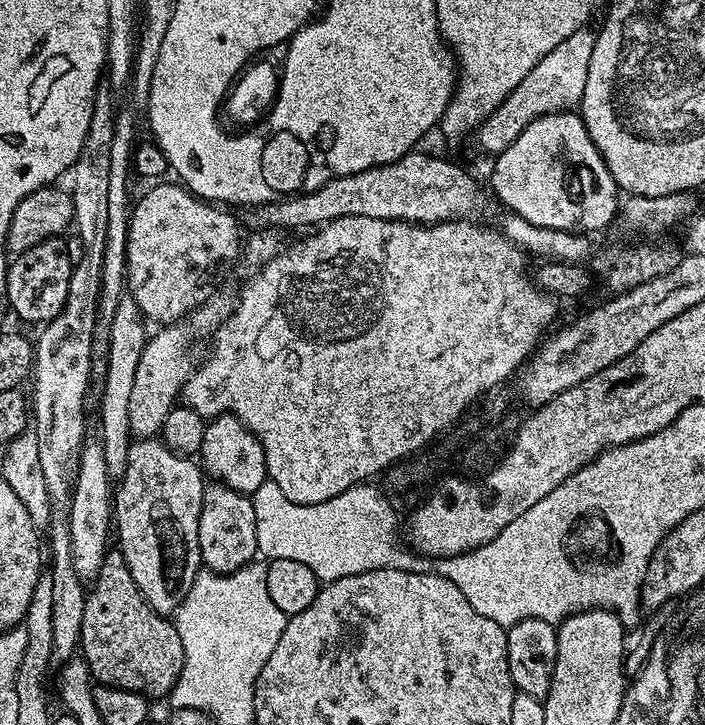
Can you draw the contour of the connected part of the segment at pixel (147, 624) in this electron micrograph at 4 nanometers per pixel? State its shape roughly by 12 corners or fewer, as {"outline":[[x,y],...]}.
{"outline":[[108,550],[78,648],[96,684],[167,697],[175,623]]}

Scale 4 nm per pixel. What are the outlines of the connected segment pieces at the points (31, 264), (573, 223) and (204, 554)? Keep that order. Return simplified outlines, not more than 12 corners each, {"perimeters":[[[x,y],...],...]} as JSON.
{"perimeters":[[[52,236],[8,265],[9,309],[46,325],[66,304],[74,261]],[[538,117],[495,157],[491,195],[589,234],[618,189],[582,118]],[[209,483],[201,565],[236,572],[258,556],[251,495]]]}

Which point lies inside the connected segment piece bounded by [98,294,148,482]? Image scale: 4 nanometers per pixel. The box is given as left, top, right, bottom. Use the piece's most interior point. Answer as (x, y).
(126, 339)

